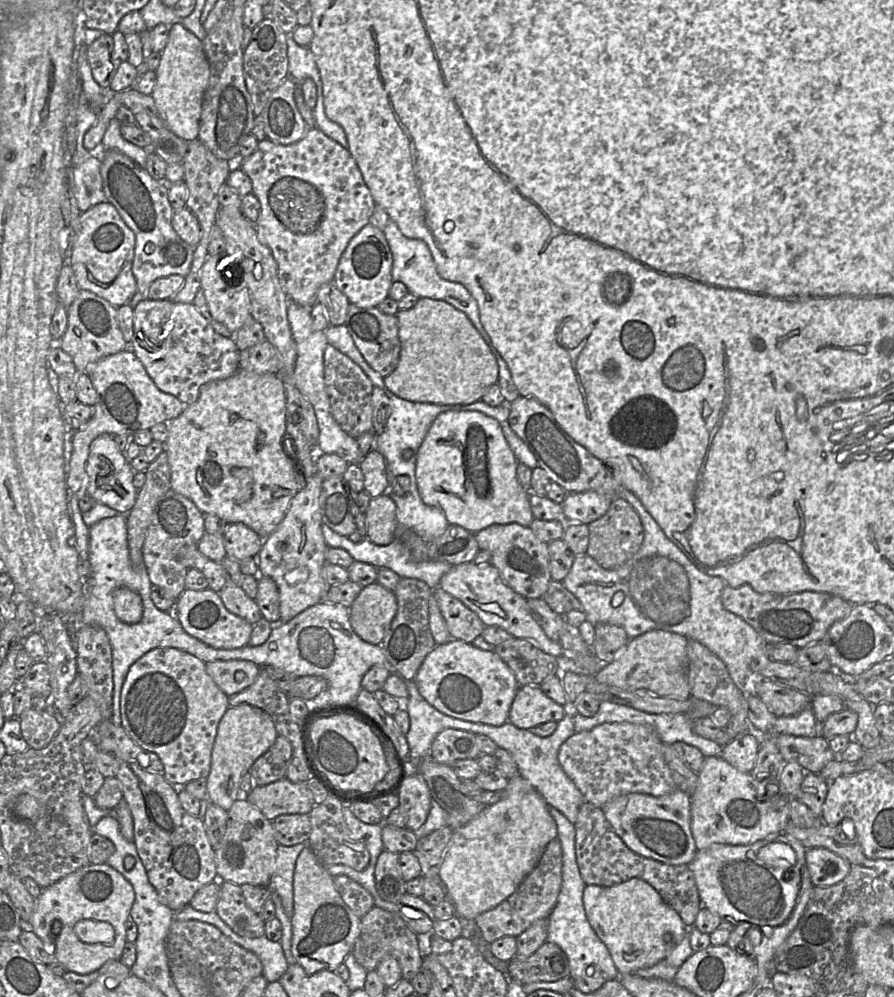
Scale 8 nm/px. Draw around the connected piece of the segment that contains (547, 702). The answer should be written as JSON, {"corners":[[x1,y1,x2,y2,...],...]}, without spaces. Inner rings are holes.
{"corners":[[538,685,520,686,512,702,508,722,520,729,531,730,547,722,558,723,565,707,548,698]]}

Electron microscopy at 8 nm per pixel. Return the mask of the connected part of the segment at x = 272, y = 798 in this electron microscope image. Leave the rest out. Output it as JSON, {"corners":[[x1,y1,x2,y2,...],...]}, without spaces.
{"corners":[[286,777,264,786,254,786,246,800,270,821,283,814,309,814,314,801,306,783,293,783]]}

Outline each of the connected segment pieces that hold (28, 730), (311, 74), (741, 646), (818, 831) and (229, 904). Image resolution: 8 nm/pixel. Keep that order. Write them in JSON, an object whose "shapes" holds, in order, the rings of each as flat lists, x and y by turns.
{"shapes":[[[29,708,19,717,21,734,29,747,46,747,58,733,61,724,49,710]],[[287,36,288,72,297,83,312,79,317,88,317,102,319,100,318,86,322,86,319,70,313,53,309,47,299,46,292,36]],[[623,489,618,498,626,500,639,514,644,528,644,540,633,557,613,570,604,569,586,553,575,556,569,573,561,582,582,604,586,620,593,626,605,623,622,627,629,639,652,630,673,632,688,639,694,639,725,663,730,677,740,691,744,694,755,694,755,684,764,679,752,671,751,662,767,656,767,643,742,618,724,608,721,594,726,581,719,576,707,575,693,565,668,539,635,494,628,489]],[[789,821,783,833,798,840,806,849,829,849,845,858,850,865,862,865,866,859,856,833,854,839,849,839,841,829,841,822,836,826,829,826,822,821,821,824,810,828,800,828]],[[220,881,215,912,241,937,254,939,265,936,265,921,247,906,240,885]]]}

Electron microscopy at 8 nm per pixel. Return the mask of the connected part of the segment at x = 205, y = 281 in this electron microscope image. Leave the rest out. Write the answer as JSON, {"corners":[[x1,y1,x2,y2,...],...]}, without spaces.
{"corners":[[226,252,208,255,200,269,200,283,213,319,224,324,234,335,252,317,251,300,245,282,232,283,235,276,226,276,217,270,219,261,228,256]]}

